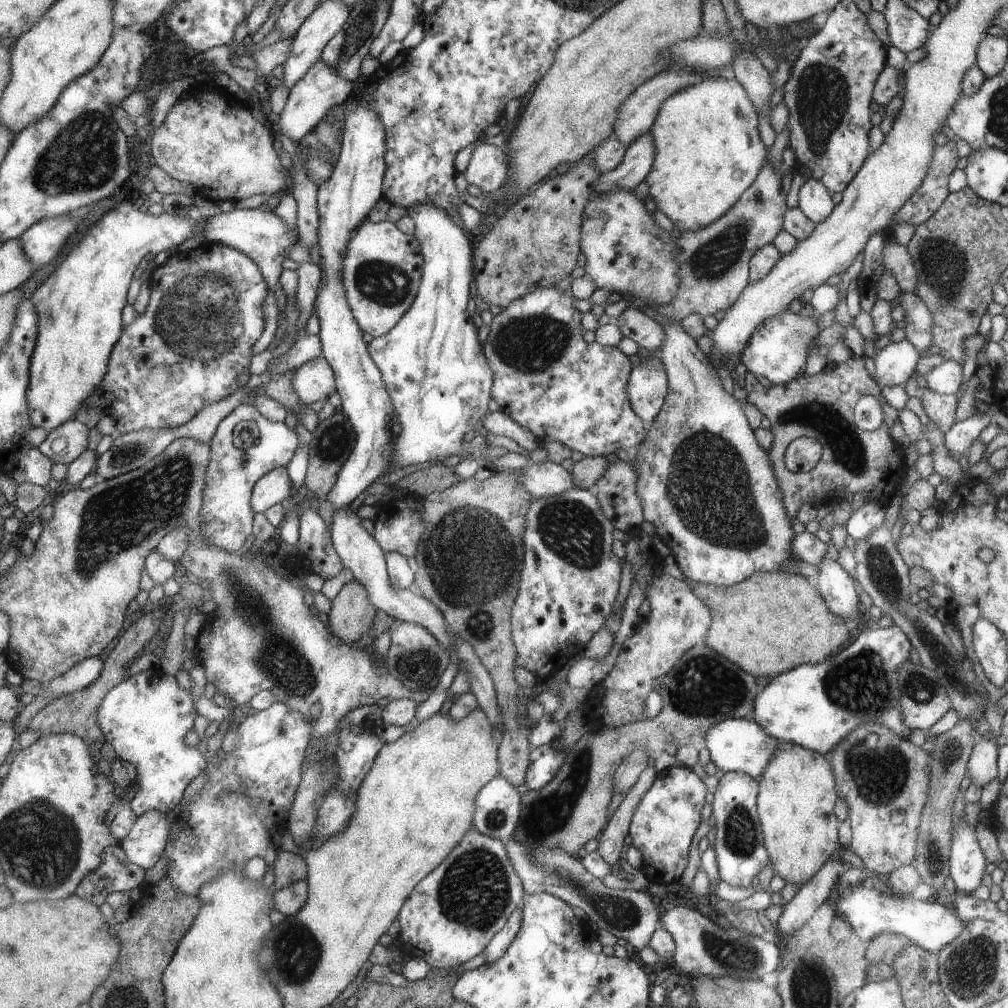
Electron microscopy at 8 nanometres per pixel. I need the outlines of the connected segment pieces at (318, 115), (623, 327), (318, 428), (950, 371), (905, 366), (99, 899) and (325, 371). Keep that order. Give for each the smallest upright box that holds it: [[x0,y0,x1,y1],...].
[[275,60,352,143],[617,306,663,351],[304,408,355,498],[924,360,961,395],[869,340,920,386],[74,845,145,904],[291,356,335,405]]

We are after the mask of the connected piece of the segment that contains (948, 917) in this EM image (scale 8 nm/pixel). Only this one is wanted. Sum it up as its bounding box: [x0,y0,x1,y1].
[826,881,969,952]

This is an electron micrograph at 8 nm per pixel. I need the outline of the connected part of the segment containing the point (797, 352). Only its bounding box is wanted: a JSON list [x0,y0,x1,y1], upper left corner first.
[739,309,819,385]

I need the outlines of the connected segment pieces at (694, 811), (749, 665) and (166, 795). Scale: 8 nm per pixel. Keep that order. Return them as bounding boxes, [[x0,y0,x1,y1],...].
[[627,766,705,885],[692,571,851,677],[99,668,205,817]]

